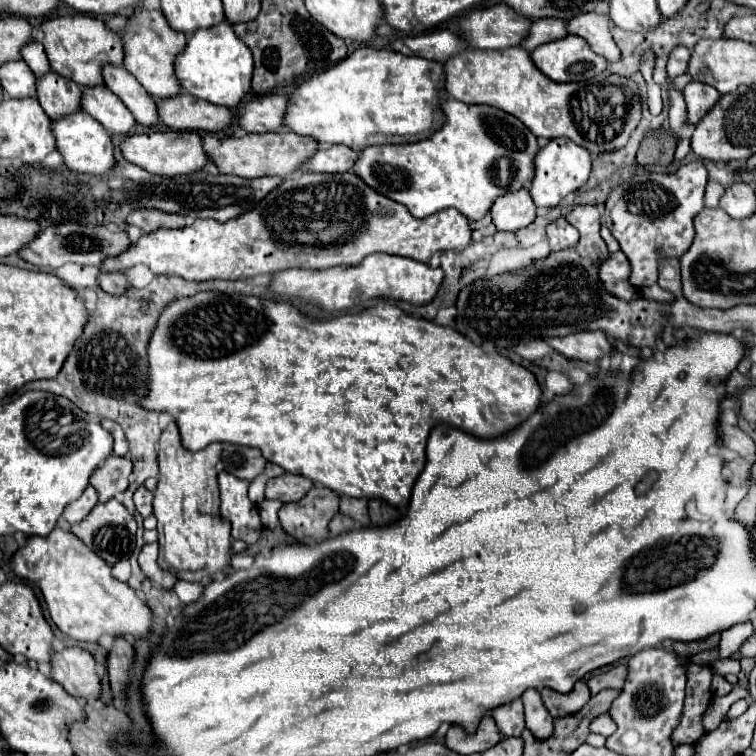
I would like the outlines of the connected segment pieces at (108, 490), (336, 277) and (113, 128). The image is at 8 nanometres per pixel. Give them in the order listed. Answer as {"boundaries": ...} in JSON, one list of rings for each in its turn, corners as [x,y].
{"boundaries":[[[[110,455],[98,469],[94,469],[90,477],[90,485],[98,491],[100,501],[108,501],[116,493],[128,487],[128,477],[132,473],[130,457],[114,457]]],[[[374,253],[366,257],[360,265],[338,265],[332,269],[318,269],[318,271],[306,271],[306,269],[286,269],[272,275],[272,281],[268,283],[268,291],[280,295],[280,297],[300,297],[304,301],[318,303],[318,307],[326,313],[352,309],[358,301],[408,301],[412,305],[424,305],[428,303],[440,283],[442,283],[442,269],[430,269],[426,263],[398,257],[398,255],[386,255],[386,253]]],[[[84,87],[82,109],[114,135],[130,135],[136,127],[132,113],[106,87]]]]}

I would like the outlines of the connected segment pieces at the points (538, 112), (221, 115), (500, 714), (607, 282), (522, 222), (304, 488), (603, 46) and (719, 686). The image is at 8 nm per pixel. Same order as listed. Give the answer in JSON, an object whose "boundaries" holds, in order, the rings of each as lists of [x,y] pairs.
{"boundaries":[[[[508,47],[504,51],[480,51],[480,49],[462,51],[444,63],[444,71],[446,71],[446,91],[454,99],[464,103],[484,103],[498,107],[518,117],[536,137],[546,137],[546,139],[568,137],[576,145],[588,149],[592,155],[606,153],[612,149],[622,149],[642,119],[644,105],[640,101],[640,89],[630,79],[624,79],[614,73],[604,73],[600,79],[592,79],[592,81],[556,83],[550,77],[546,77],[542,71],[538,71],[530,53],[522,47]]],[[[188,93],[156,103],[160,121],[174,131],[222,131],[232,125],[236,117],[232,109],[208,105],[208,101],[198,101]]],[[[514,699],[512,703],[492,709],[490,715],[494,717],[502,737],[520,737],[520,733],[524,729],[524,709],[522,709],[520,699]]],[[[622,251],[612,253],[600,265],[600,279],[604,283],[604,289],[608,293],[614,293],[620,299],[628,301],[640,297],[640,291],[630,285],[630,261]]],[[[518,189],[498,197],[490,209],[490,215],[498,231],[518,231],[534,223],[536,205],[528,189]]],[[[286,473],[282,477],[270,479],[266,483],[266,499],[278,499],[282,503],[292,503],[292,501],[300,501],[312,487],[312,481],[302,477],[302,475],[294,475],[294,473]]],[[[592,11],[574,17],[568,25],[568,33],[584,37],[590,43],[590,47],[608,61],[620,61],[620,49],[618,45],[614,45],[614,39],[610,35],[610,25],[612,21],[608,15]]],[[[715,674],[712,680],[712,690],[717,696],[727,695],[733,686],[728,683],[725,677]]]]}

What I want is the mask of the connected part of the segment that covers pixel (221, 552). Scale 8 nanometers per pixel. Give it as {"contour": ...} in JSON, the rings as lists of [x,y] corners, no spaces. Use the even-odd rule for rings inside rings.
{"contour":[[[170,421],[170,425],[162,431],[160,437],[160,477],[158,487],[154,491],[154,517],[158,519],[158,543],[160,543],[160,555],[158,565],[160,569],[176,575],[176,579],[194,581],[200,583],[204,579],[212,579],[218,573],[228,573],[230,569],[230,555],[232,555],[232,537],[230,537],[230,525],[226,523],[226,529],[222,529],[222,517],[218,513],[218,473],[216,463],[220,461],[222,445],[212,443],[202,451],[188,451],[182,445],[180,431],[176,427],[176,421]]]}

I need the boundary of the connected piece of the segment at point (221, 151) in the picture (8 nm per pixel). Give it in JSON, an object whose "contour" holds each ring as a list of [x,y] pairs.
{"contour":[[[290,131],[282,133],[262,133],[262,135],[244,135],[244,137],[226,137],[222,139],[222,145],[210,153],[210,159],[216,163],[220,173],[226,175],[238,175],[244,179],[256,179],[256,177],[286,177],[302,165],[306,165],[308,157],[314,155],[318,149],[318,141],[310,137],[302,137]]]}

